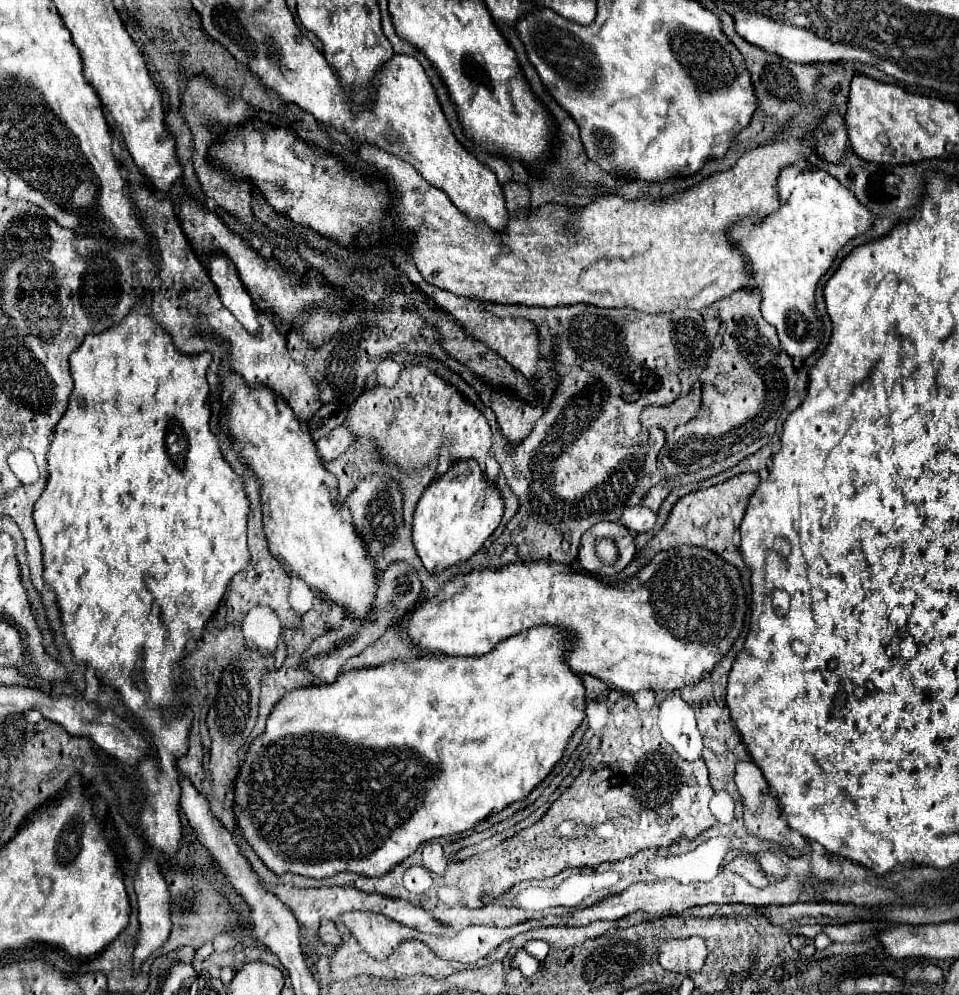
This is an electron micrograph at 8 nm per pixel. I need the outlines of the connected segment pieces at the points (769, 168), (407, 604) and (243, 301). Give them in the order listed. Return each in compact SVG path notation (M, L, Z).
M795 137L767 143L743 153L729 171L713 173L695 187L673 197L659 201L651 197L629 201L621 195L599 195L593 203L577 209L547 203L537 211L529 211L529 215L509 217L505 231L493 231L491 227L485 227L485 223L473 223L441 189L427 183L415 167L403 159L363 143L357 143L357 153L371 171L389 181L389 189L395 193L395 223L399 223L403 233L413 239L409 241L411 257L427 283L461 297L501 305L559 307L589 303L605 309L631 307L641 313L659 315L677 307L703 309L717 299L729 297L737 289L753 287L745 259L727 239L727 227L745 215L755 213L763 217L777 211L779 171L785 165L799 165L803 171L809 169L809 157L815 153L815 147L811 139L799 141Z
M401 561L401 563L391 563L379 579L379 587L377 587L377 599L375 599L375 611L369 615L369 619L345 619L343 625L339 629L333 629L329 633L325 633L323 637L315 639L309 649L301 655L303 665L319 675L319 683L335 683L341 665L361 653L365 647L369 647L377 637L381 637L389 627L397 625L397 621L419 601L421 597L421 579L417 575L417 571L413 571L413 567L409 567L409 563Z
M221 253L209 255L205 259L205 263L207 263L213 283L217 285L223 305L243 323L243 327L247 331L255 333L257 313L255 313L253 301L249 299L249 293L245 291L245 285L241 285L241 281L239 281L239 275L237 275L237 269L233 267L233 263L229 263L229 259L225 259L225 255L221 255Z

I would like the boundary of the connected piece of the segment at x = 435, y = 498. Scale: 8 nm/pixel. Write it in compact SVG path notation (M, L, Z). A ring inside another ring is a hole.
M473 459L453 463L445 475L433 479L423 491L413 519L413 543L427 571L439 573L451 565L467 561L501 523L505 505L495 483L487 479Z

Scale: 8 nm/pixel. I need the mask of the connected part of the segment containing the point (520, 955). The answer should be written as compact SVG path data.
M520 950L517 952L515 961L511 966L519 969L524 977L531 977L537 972L539 965L540 962L527 951Z

